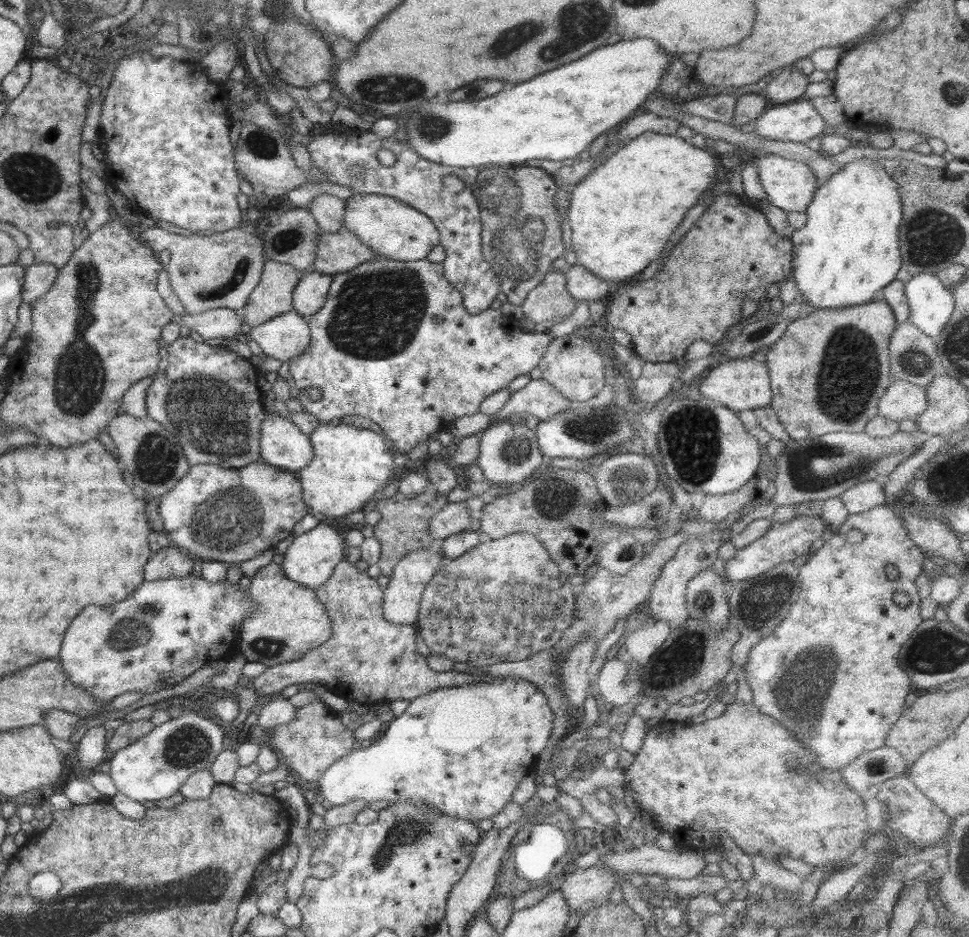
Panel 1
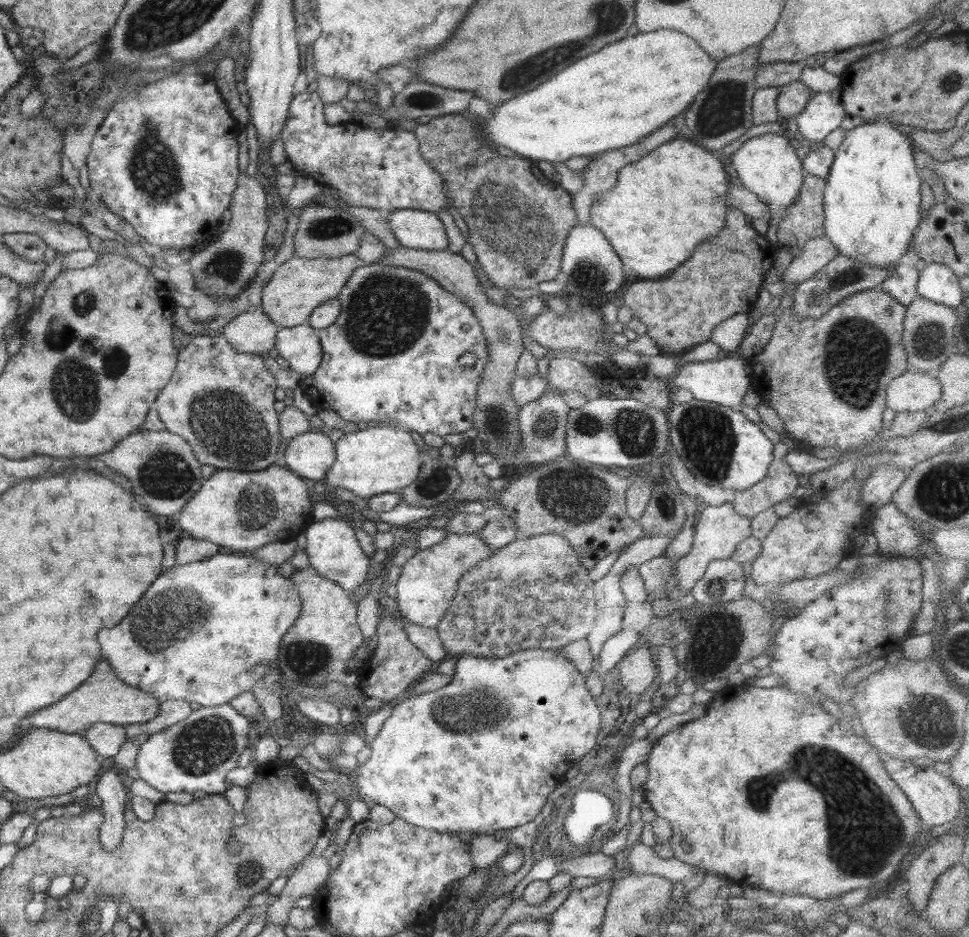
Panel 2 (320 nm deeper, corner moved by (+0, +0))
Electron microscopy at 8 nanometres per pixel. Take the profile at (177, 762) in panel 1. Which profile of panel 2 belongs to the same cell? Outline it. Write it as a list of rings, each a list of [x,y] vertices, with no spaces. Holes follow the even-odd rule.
[[[232,705],[201,707],[193,710],[188,718],[156,734],[152,733],[147,741],[140,744],[135,768],[142,780],[160,792],[189,792],[195,795],[221,794],[227,789],[227,774],[233,768],[238,767],[240,754],[249,746],[248,732],[250,732],[248,717],[240,714]]]

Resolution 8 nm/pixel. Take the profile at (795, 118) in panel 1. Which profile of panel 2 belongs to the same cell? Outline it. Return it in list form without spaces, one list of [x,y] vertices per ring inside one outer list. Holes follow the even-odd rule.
[[[840,87],[832,92],[814,93],[804,110],[794,119],[801,136],[812,142],[822,143],[824,138],[840,127],[847,116]]]

